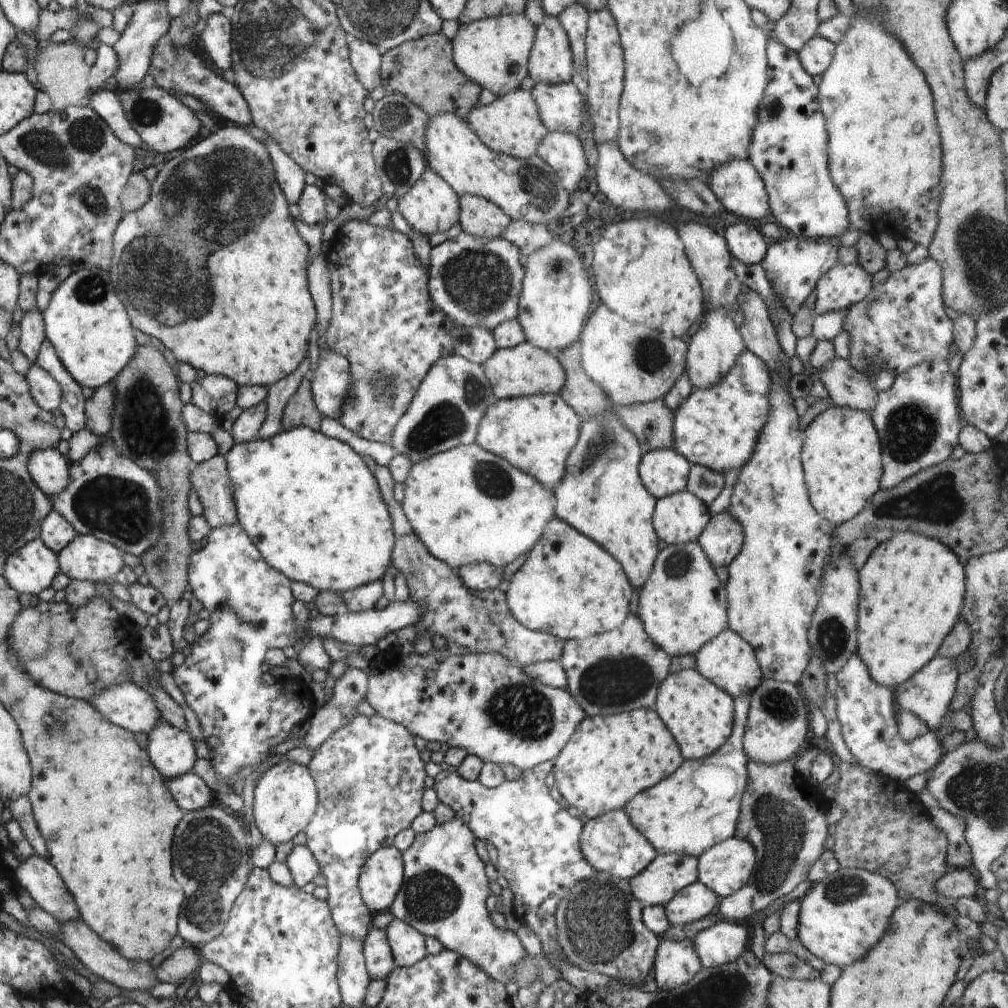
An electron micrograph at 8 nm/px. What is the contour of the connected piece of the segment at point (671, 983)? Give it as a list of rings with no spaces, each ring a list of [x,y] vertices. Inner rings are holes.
[[[661,939],[653,967],[658,991],[668,992],[684,986],[696,976],[701,967],[692,941]]]

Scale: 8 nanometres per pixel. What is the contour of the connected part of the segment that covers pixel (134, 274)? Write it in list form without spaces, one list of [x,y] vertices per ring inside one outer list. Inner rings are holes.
[[[225,126],[202,138],[196,144],[184,148],[182,154],[178,154],[176,158],[168,160],[151,183],[150,198],[146,200],[146,204],[139,210],[124,215],[114,235],[115,254],[110,268],[111,280],[136,330],[160,340],[177,361],[190,364],[208,375],[224,376],[239,388],[253,385],[269,388],[291,374],[292,370],[296,370],[300,362],[308,356],[310,333],[316,324],[317,311],[307,280],[309,247],[302,240],[288,207],[288,202],[276,180],[266,145],[255,140],[244,127]],[[200,242],[228,242],[228,244],[222,250],[222,244],[200,244]]]

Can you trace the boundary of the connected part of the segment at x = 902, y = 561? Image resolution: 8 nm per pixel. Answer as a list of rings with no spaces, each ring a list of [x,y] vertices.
[[[898,532],[890,540],[878,544],[864,568],[858,571],[858,579],[857,654],[873,682],[894,690],[935,658],[944,638],[960,620],[966,591],[965,567],[942,542],[912,532]]]

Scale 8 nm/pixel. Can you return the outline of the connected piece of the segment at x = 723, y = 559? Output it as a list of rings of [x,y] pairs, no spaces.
[[[728,511],[712,515],[698,544],[708,562],[716,567],[728,567],[742,549],[744,534],[742,526]]]

